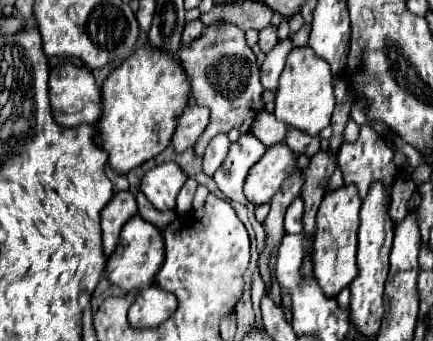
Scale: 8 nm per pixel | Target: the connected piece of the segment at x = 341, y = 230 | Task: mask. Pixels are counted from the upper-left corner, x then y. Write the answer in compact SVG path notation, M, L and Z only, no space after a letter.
M354 184L326 190L316 216L316 238L314 238L314 274L318 284L326 294L338 296L356 278L356 246L358 246L358 228L360 228L360 194Z

